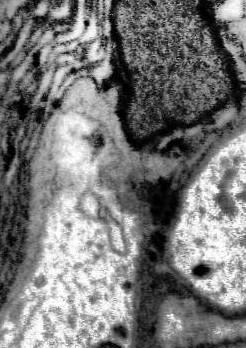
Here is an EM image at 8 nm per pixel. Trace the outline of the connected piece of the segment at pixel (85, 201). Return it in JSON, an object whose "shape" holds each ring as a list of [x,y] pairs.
{"shape":[[[90,192],[82,196],[80,206],[82,206],[82,210],[84,210],[88,216],[96,216],[96,214],[98,214],[98,200],[96,200],[96,196],[90,194]]]}

